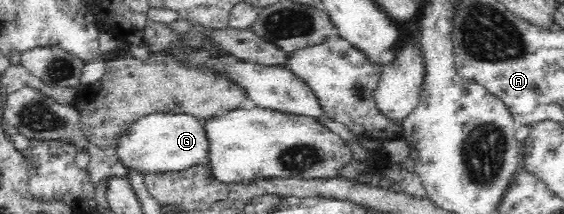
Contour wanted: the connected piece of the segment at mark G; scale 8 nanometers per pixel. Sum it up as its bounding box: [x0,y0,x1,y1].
[114,111,210,171]

